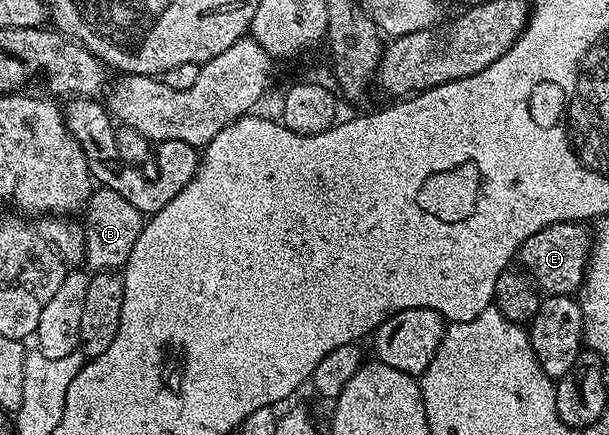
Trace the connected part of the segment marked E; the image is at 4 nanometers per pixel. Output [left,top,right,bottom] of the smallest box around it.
[517,222,593,296]

